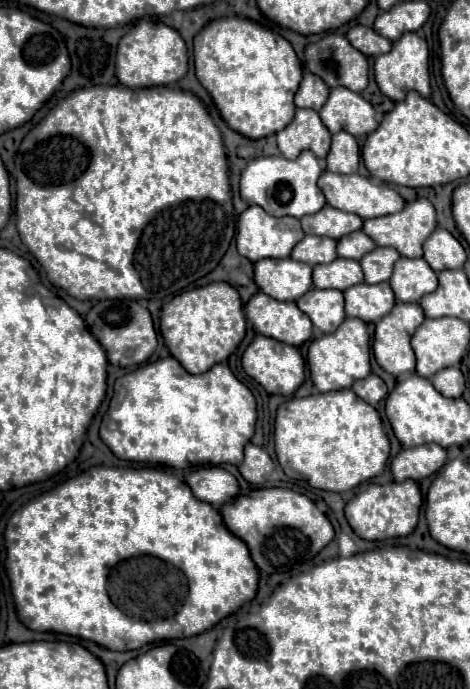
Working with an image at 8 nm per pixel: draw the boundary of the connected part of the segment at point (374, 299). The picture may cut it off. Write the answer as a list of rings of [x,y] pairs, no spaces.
[[[389,282],[357,284],[345,290],[345,314],[363,322],[379,322],[395,306]]]

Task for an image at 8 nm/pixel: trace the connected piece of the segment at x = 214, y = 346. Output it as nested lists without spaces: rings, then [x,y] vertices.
[[[213,282],[203,288],[187,290],[163,306],[159,330],[171,356],[177,358],[187,372],[203,374],[213,364],[228,360],[243,340],[245,314],[241,298],[227,282]]]

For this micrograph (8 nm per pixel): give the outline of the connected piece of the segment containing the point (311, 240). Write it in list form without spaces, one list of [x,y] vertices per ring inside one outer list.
[[[303,236],[291,250],[291,258],[311,266],[333,262],[337,258],[337,242],[323,236]]]

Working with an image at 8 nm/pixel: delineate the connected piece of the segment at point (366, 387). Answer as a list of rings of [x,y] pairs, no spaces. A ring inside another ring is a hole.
[[[371,374],[371,376],[363,378],[363,380],[357,380],[357,382],[353,384],[353,392],[355,392],[359,398],[367,400],[367,404],[375,406],[381,398],[387,396],[387,386],[385,386],[385,382],[383,382],[379,376]]]

